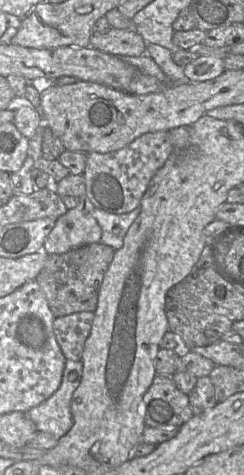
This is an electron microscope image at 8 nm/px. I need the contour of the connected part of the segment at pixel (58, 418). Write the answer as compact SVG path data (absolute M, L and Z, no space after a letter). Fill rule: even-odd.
M66 360L60 387L51 397L27 412L28 417L35 423L37 431L48 433L59 440L71 429L73 426L71 400L81 382L82 373L81 360ZM72 371L78 376L73 382L68 380L68 375Z

